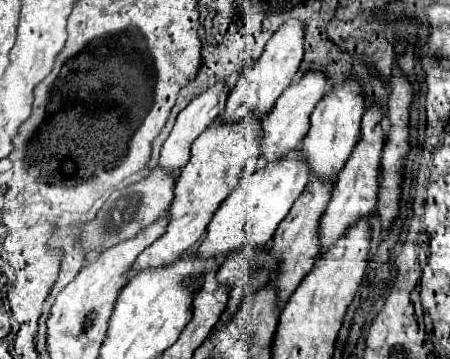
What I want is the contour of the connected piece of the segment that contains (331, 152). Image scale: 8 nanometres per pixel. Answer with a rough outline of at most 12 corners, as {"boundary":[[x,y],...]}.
{"boundary":[[333,87],[301,141],[309,175],[333,183],[359,137],[361,87]]}

